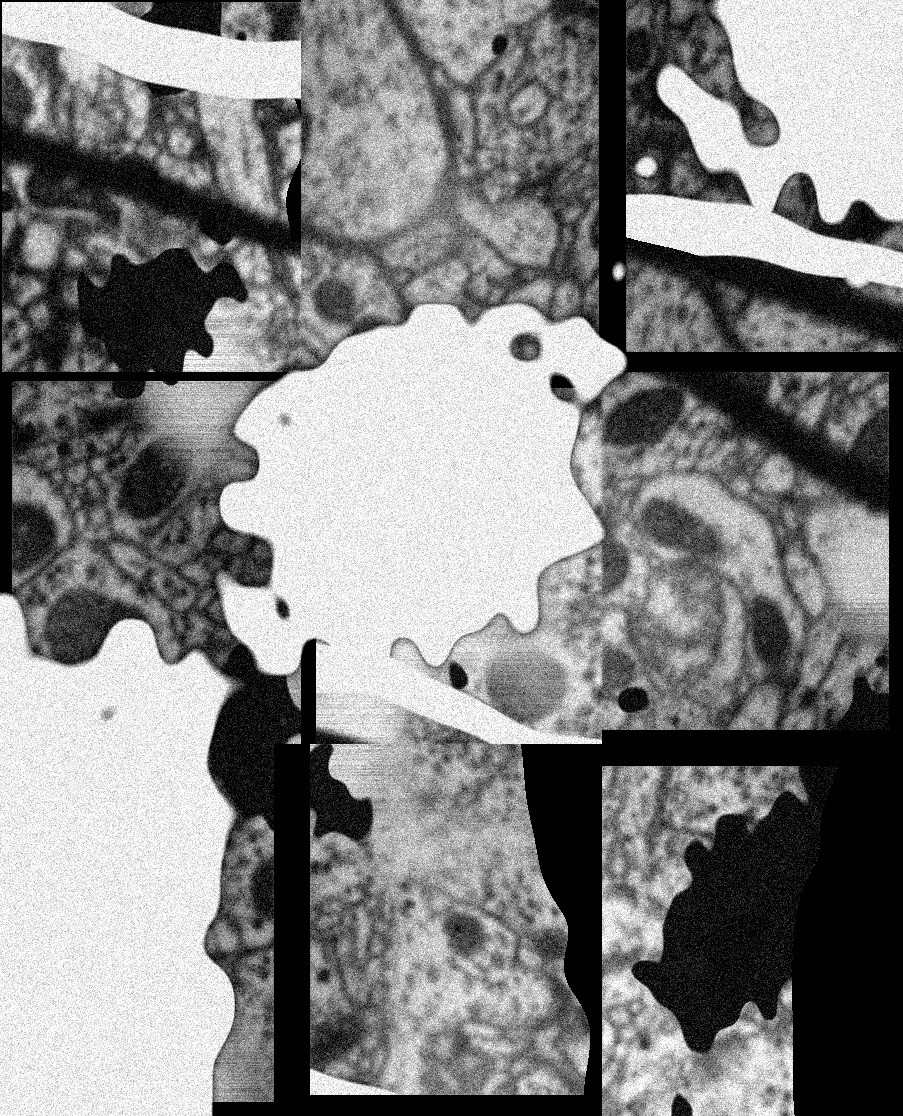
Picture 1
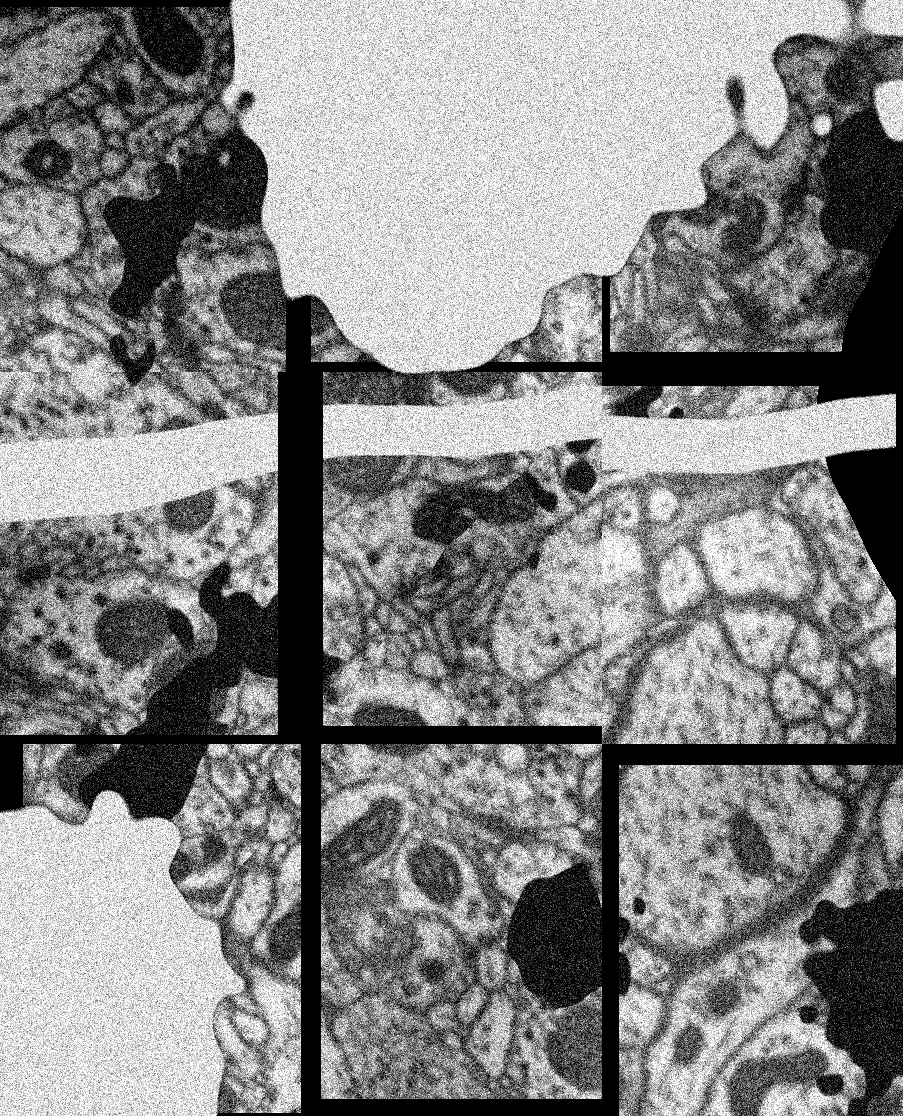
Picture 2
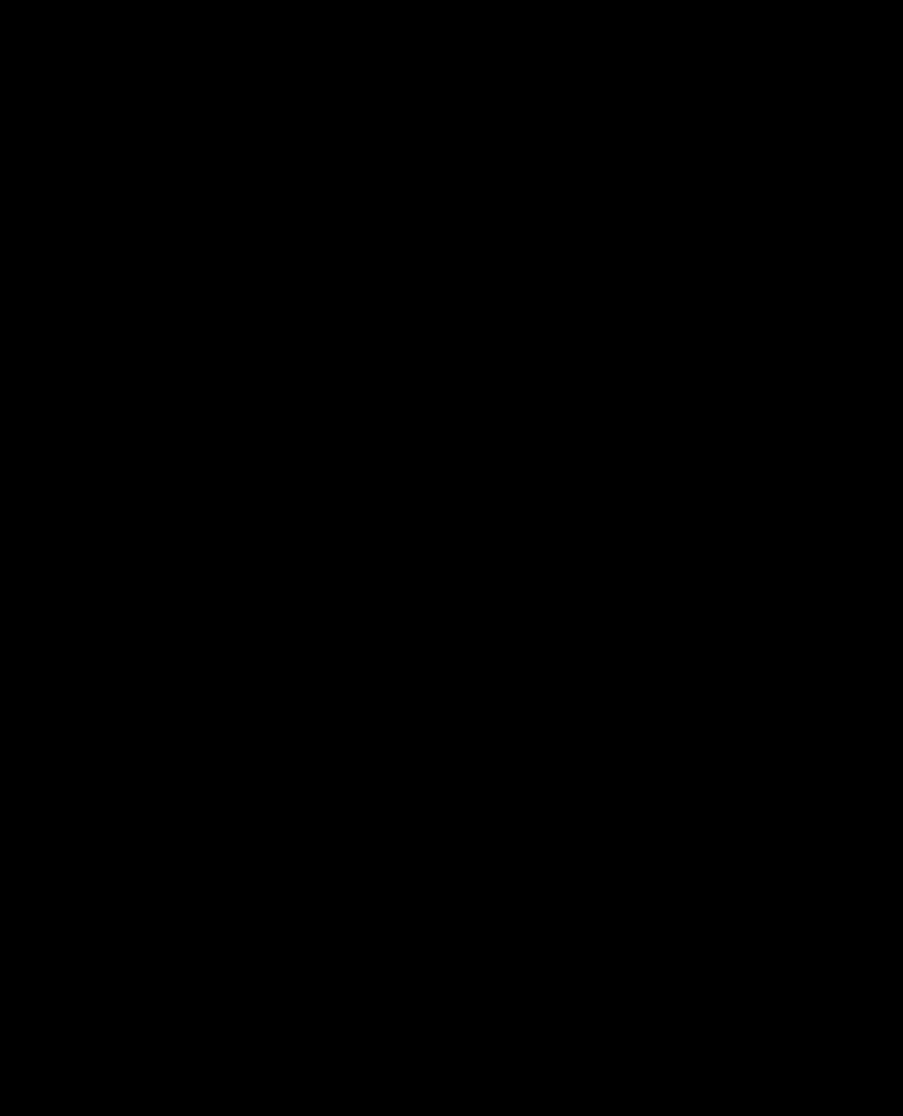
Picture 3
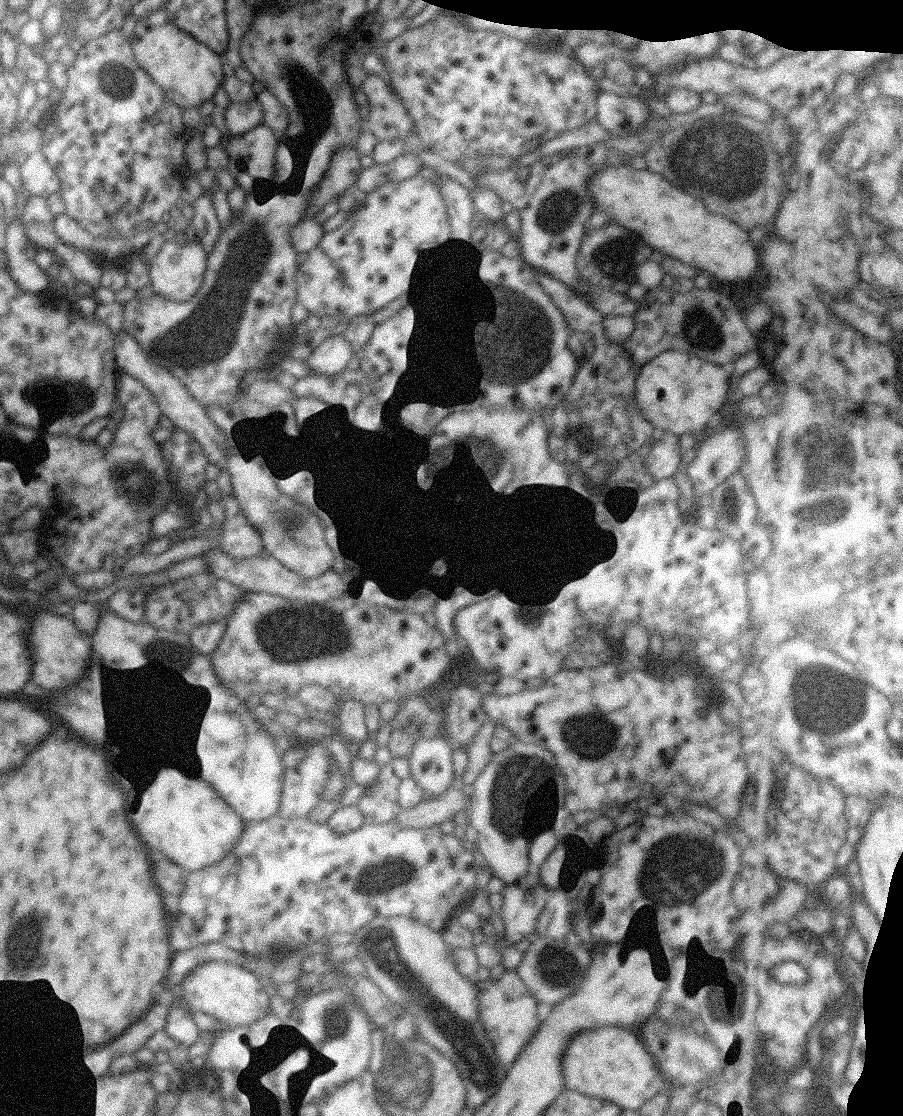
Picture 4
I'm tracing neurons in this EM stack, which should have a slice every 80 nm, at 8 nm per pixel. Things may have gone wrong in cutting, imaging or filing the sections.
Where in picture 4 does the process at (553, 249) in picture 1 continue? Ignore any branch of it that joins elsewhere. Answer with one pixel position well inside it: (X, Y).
(228, 992)

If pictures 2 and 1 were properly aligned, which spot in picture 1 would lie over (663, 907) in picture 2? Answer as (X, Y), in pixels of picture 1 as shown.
(382, 202)

